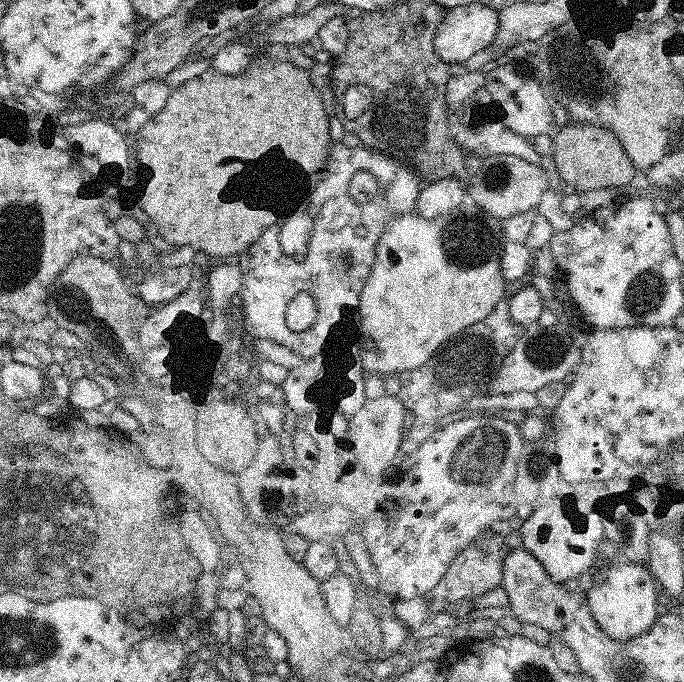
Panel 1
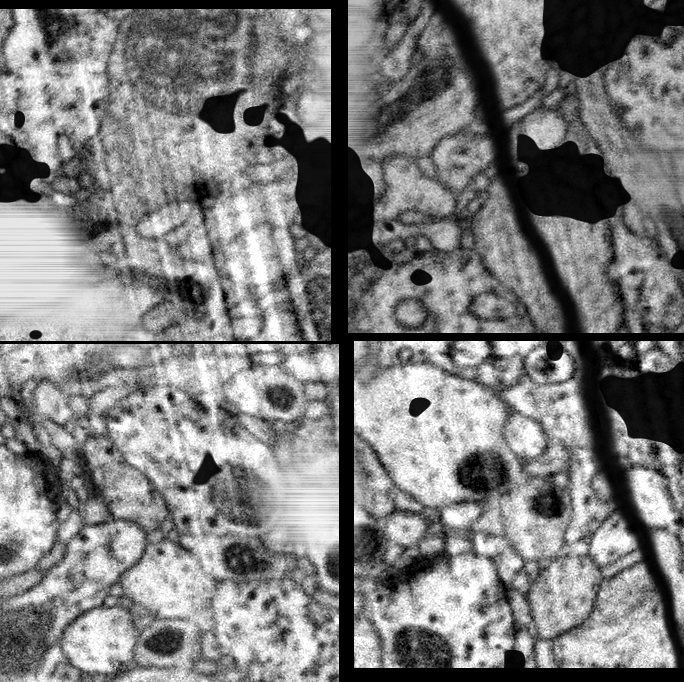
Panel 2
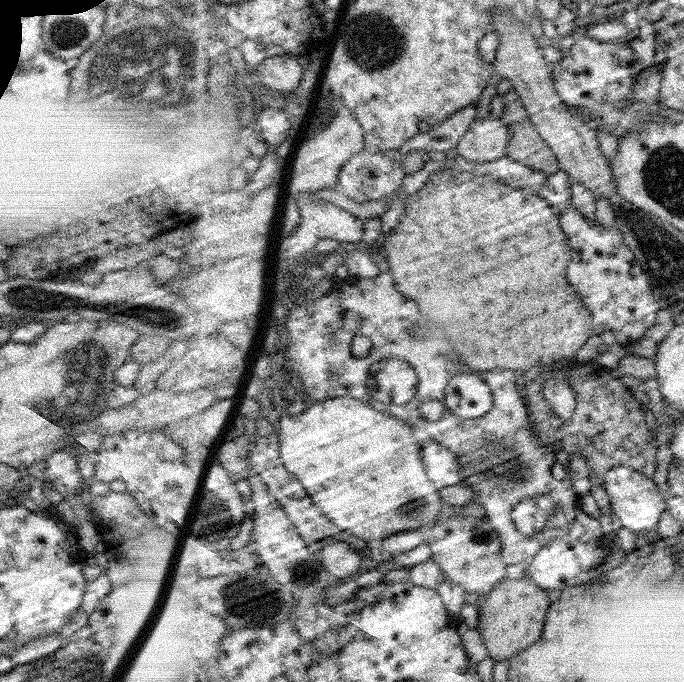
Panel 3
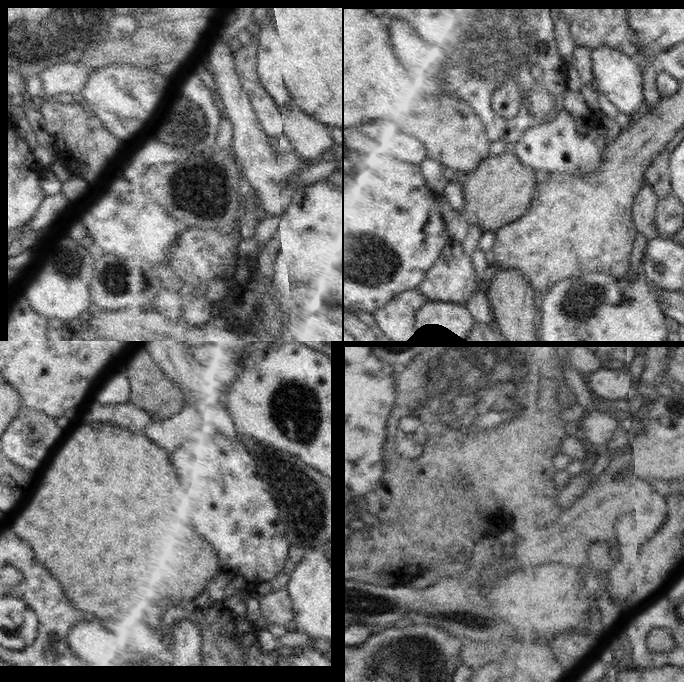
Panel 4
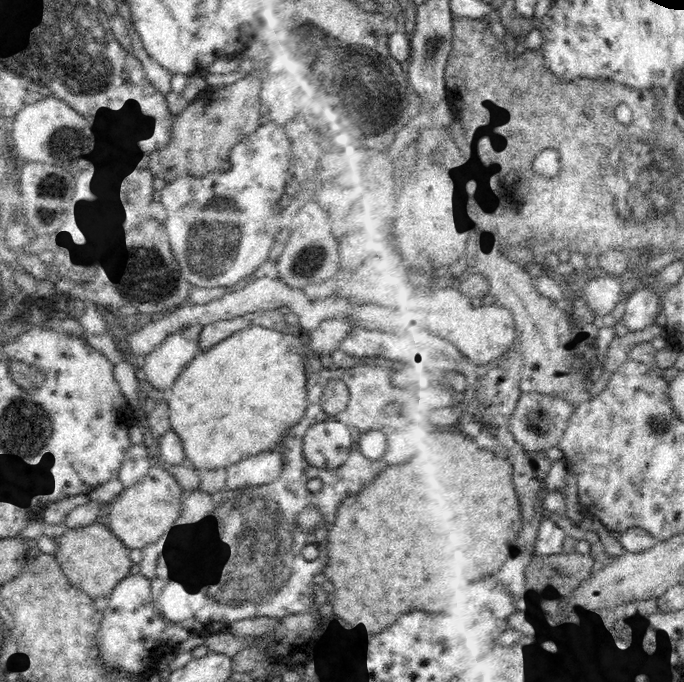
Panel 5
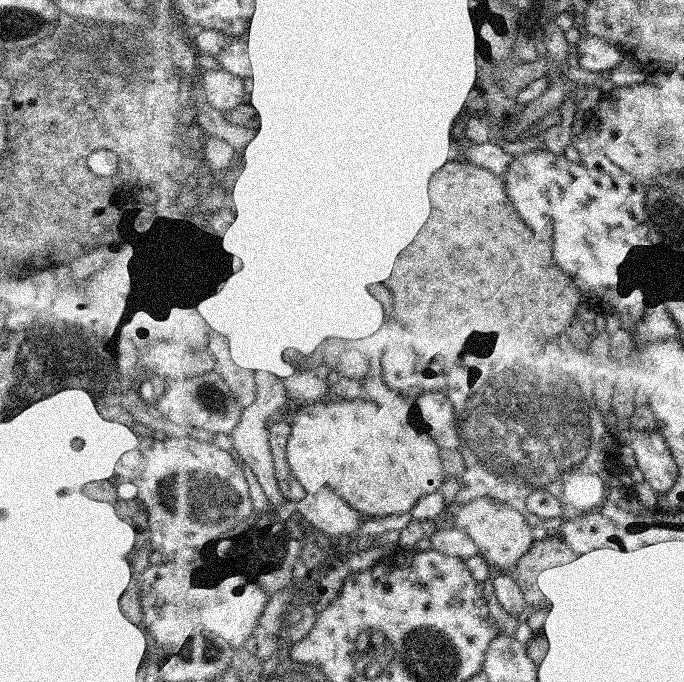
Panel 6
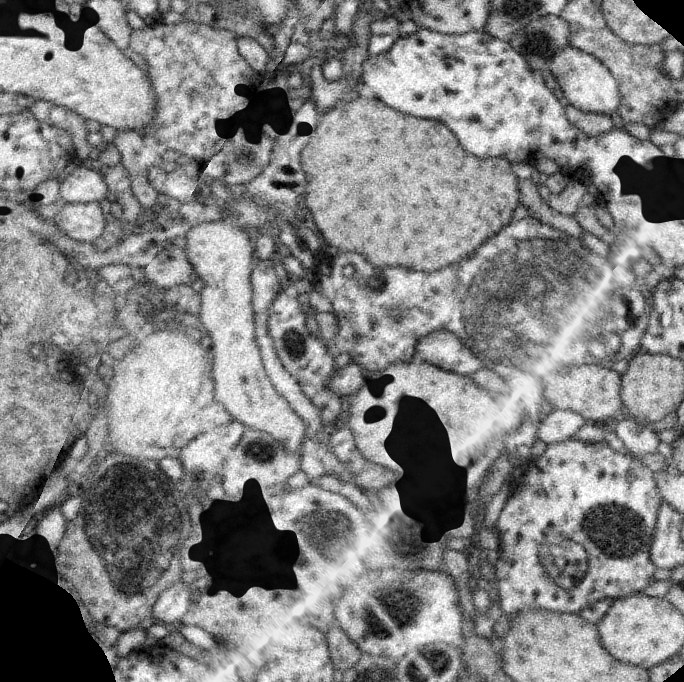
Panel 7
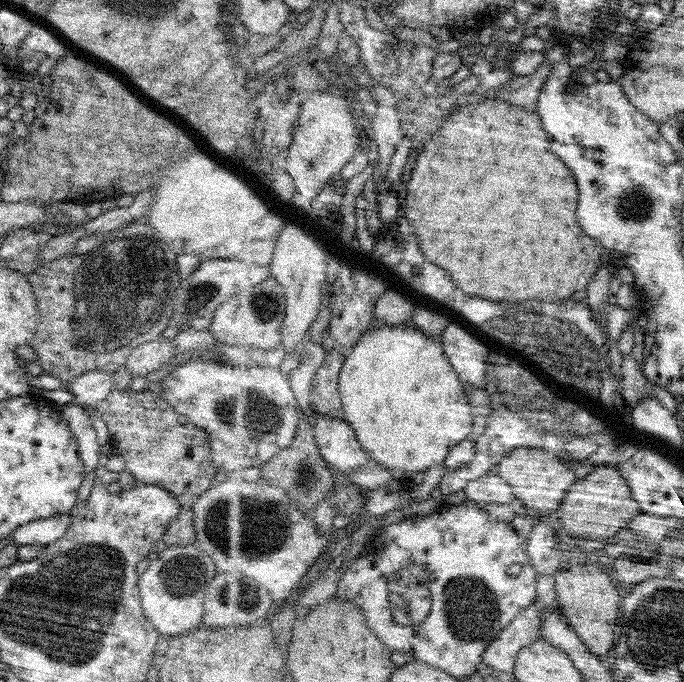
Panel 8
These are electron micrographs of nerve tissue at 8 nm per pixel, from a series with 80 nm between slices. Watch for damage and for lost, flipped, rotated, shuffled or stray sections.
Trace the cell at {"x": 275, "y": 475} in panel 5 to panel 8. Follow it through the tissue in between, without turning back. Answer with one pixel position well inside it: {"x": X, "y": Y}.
{"x": 468, "y": 346}

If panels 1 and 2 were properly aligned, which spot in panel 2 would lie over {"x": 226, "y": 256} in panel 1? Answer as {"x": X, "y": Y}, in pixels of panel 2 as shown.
{"x": 474, "y": 236}

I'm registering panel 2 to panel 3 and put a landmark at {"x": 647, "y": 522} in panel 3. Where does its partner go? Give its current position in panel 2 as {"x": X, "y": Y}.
{"x": 664, "y": 521}

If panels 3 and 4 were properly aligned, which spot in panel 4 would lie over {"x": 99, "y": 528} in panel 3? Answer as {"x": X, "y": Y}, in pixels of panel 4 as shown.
{"x": 54, "y": 138}

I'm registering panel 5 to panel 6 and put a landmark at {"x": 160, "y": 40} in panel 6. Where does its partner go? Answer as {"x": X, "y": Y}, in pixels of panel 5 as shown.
{"x": 664, "y": 232}

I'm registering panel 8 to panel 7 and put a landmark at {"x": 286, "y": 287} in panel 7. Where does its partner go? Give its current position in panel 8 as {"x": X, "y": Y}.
{"x": 345, "y": 218}

